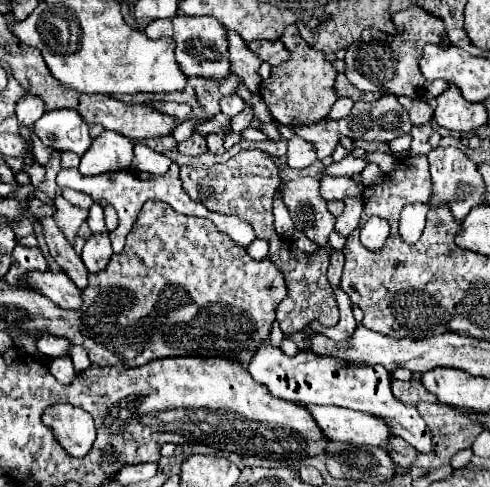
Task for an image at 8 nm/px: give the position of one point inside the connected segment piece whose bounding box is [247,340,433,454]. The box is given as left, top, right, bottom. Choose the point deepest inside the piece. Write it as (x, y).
(306, 379)

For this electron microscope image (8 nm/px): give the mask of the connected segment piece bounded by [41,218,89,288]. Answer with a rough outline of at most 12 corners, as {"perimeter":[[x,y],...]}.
{"perimeter":[[41,218],[51,256],[79,286],[89,284],[81,256],[53,218]]}

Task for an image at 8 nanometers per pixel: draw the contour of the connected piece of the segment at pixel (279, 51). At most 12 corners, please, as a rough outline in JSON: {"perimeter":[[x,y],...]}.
{"perimeter":[[281,40],[249,42],[261,60],[277,66],[289,58]]}

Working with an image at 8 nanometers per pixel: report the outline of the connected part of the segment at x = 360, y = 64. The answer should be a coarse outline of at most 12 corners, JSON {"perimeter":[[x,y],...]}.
{"perimeter":[[365,28],[347,48],[363,92],[437,98],[449,84],[419,70],[421,44]]}

